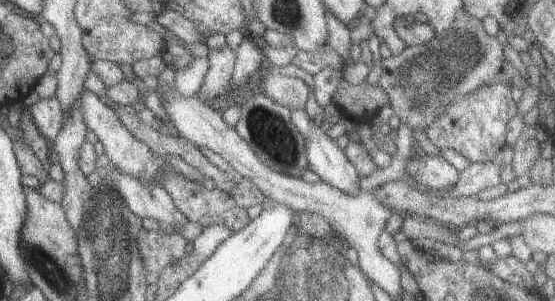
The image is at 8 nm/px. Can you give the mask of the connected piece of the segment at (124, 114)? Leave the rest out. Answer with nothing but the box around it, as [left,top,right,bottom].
[83,75,237,193]

